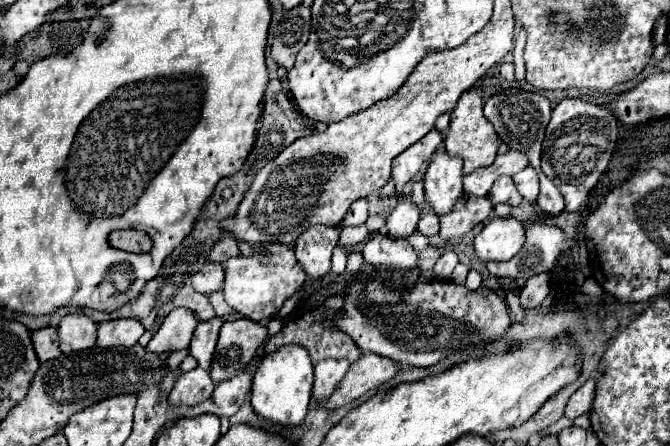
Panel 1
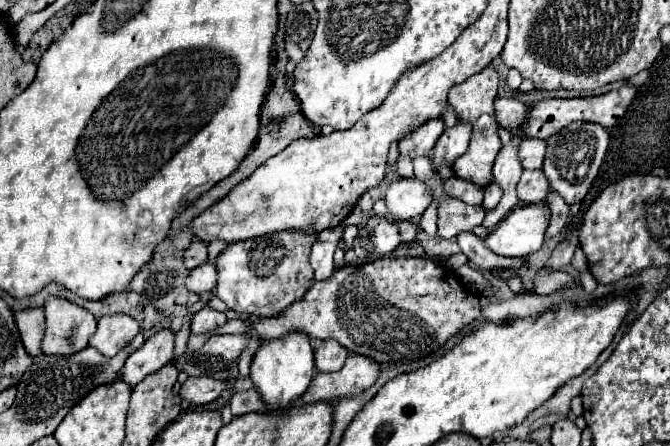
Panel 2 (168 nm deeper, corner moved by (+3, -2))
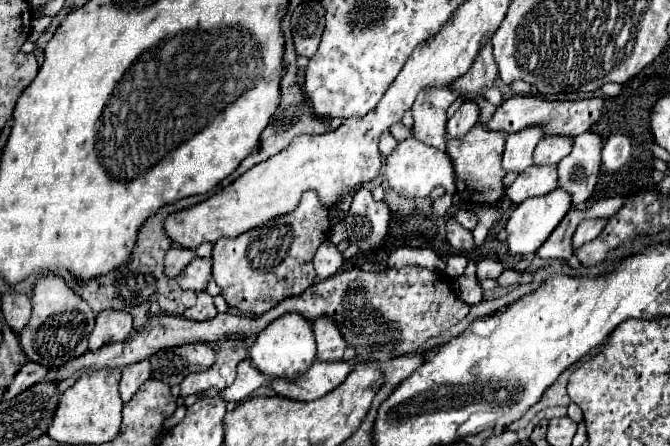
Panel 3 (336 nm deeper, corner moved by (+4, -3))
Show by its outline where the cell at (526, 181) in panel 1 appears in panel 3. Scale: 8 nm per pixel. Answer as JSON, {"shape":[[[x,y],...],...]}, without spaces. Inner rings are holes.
{"shape":[[[530,166],[514,180],[514,184],[506,190],[506,196],[514,204],[520,204],[530,196],[544,196],[556,188],[558,188],[556,166]]]}

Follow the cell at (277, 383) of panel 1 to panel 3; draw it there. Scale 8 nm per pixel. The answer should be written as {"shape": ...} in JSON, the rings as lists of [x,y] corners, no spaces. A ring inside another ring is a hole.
{"shape":[[[284,314],[270,322],[254,340],[250,348],[250,362],[252,366],[270,376],[270,378],[284,378],[284,380],[298,380],[314,362],[316,358],[316,344],[312,336],[312,322],[300,318],[298,314]]]}

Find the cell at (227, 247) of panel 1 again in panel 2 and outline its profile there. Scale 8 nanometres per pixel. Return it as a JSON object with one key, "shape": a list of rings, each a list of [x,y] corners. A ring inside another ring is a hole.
{"shape":[[[193,241],[187,249],[185,249],[185,267],[187,269],[195,269],[197,265],[207,261],[207,245],[203,241]]]}

